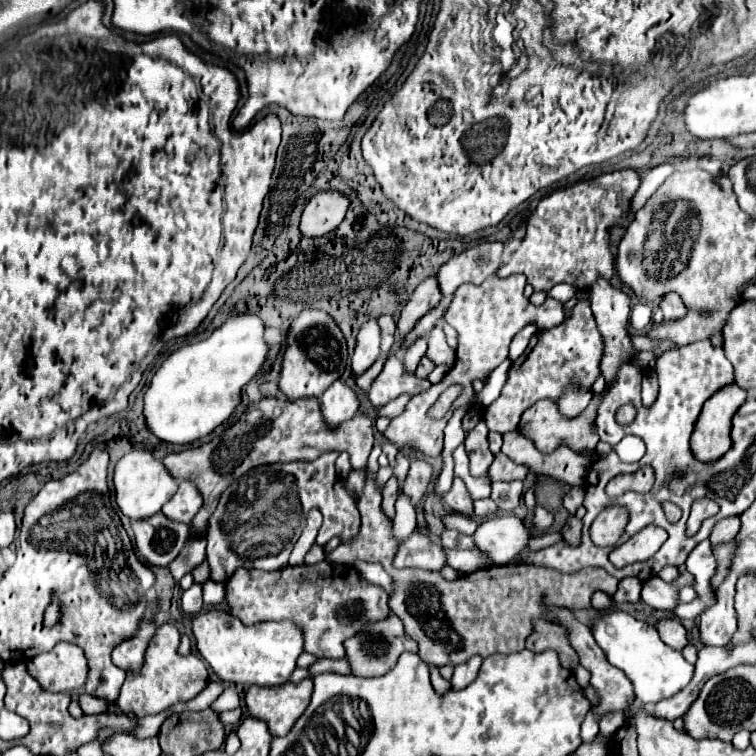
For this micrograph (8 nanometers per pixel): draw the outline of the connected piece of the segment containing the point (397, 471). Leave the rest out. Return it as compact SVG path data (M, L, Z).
M399 452L396 458L396 465L394 467L394 475L397 477L399 481L398 495L403 490L403 482L406 478L409 466L410 466L409 459L402 452Z

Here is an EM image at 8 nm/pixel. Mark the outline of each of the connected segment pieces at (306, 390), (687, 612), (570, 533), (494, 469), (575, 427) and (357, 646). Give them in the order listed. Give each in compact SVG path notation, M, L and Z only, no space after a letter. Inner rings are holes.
M303 310L287 330L285 354L279 372L279 388L289 400L321 396L347 366L347 342L335 320L323 310Z
M703 540L701 544L697 544L697 548L692 550L686 562L686 569L695 578L695 592L697 598L689 604L681 604L675 608L675 614L683 620L683 618L697 618L701 614L701 610L707 610L709 606L713 606L713 602L717 602L717 598L713 598L715 588L711 586L711 578L715 576L717 570L717 560L715 554L711 550L711 542Z
M571 516L571 518L565 522L561 534L563 534L563 538L565 538L567 544L579 544L579 538L581 538L581 526L583 526L581 520L577 520L575 516Z
M495 454L495 460L489 468L489 478L495 480L503 480L503 482L511 482L511 480L525 480L527 476L527 466L525 464L517 464L511 458L507 458L505 454Z
M539 400L537 404L533 404L531 408L527 408L523 414L521 414L521 422L519 422L519 432L525 434L525 438L533 440L535 442L535 448L543 454L547 452L553 452L557 446L561 444L567 444L569 448L573 450L595 450L597 442L599 442L599 436L595 432L595 428L591 426L595 422L595 400L587 406L585 412L581 412L579 416L575 418L565 418L559 410L557 410L557 404L549 402L549 400Z
M389 616L387 620L383 622L375 622L371 626L367 626L363 630L361 636L353 636L345 642L345 650L347 650L347 658L349 658L349 664L353 668L353 674L355 676L365 676L365 678L377 678L377 676L383 676L387 674L401 652L409 650L409 652L417 652L417 642L413 642L405 630L403 630L403 624L397 616Z

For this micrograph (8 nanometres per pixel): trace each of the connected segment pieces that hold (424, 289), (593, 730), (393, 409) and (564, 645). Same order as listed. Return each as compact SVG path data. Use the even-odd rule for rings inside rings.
M435 276L423 280L413 290L409 302L401 310L401 318L397 322L399 338L405 338L405 334L409 334L409 330L413 330L413 326L423 318L423 314L427 314L429 310L433 310L433 306L437 306L439 300L441 300L441 292L437 288Z
M587 712L585 720L583 720L583 724L581 724L581 738L583 738L583 742L591 742L597 732L599 732L597 716L595 716L593 712Z
M401 396L401 398L389 402L387 406L381 406L381 410L377 410L377 418L379 418L379 416L393 416L393 418L399 416L399 414L403 412L405 404L409 402L409 398L411 398L411 396Z
M533 618L533 634L527 638L525 648L533 650L533 652L555 650L559 654L561 666L565 666L567 670L575 670L579 666L579 658L577 658L575 650L571 650L565 630L549 624L543 618Z

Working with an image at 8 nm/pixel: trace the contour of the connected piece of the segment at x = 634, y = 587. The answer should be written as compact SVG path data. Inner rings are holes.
M621 580L612 599L617 603L637 603L641 599L641 590L642 582L639 580Z

